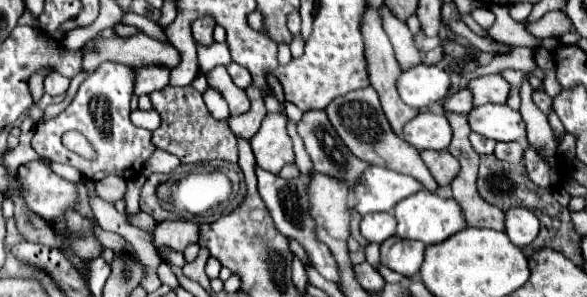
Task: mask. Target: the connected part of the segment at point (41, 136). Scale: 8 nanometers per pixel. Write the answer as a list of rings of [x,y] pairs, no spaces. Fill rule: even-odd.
[[[120,64],[98,66],[98,70],[94,70],[90,76],[86,76],[86,80],[80,84],[72,104],[62,114],[58,114],[54,120],[38,122],[36,134],[34,134],[34,140],[32,140],[32,148],[38,154],[42,154],[42,156],[46,156],[54,162],[74,166],[86,178],[92,178],[92,180],[102,180],[108,174],[126,176],[126,174],[140,172],[144,162],[148,160],[148,156],[156,148],[150,142],[152,132],[138,130],[130,122],[128,106],[130,106],[130,98],[132,98],[132,92],[134,92],[134,82],[136,82],[136,70],[130,68],[130,66],[120,66]],[[68,130],[78,130],[80,134],[86,136],[86,140],[96,150],[94,160],[86,160],[86,158],[78,156],[76,152],[66,150],[62,146],[60,138]]]

